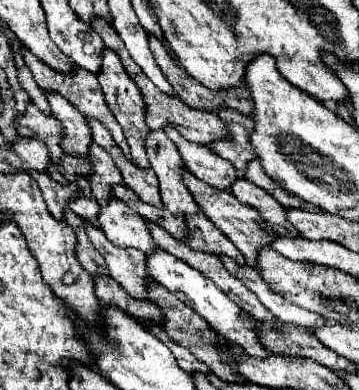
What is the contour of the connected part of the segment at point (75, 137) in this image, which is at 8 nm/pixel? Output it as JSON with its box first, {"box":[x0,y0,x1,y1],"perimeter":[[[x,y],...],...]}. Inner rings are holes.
{"box":[46,94,92,158],"perimeter":[[[46,94],[52,114],[56,120],[62,122],[64,126],[64,140],[62,140],[62,150],[70,156],[76,158],[88,158],[88,146],[92,144],[92,130],[86,122],[86,118],[72,108],[70,102],[66,102],[66,98],[60,98],[60,94]]]}

